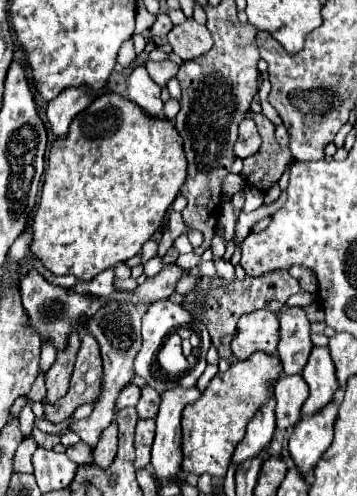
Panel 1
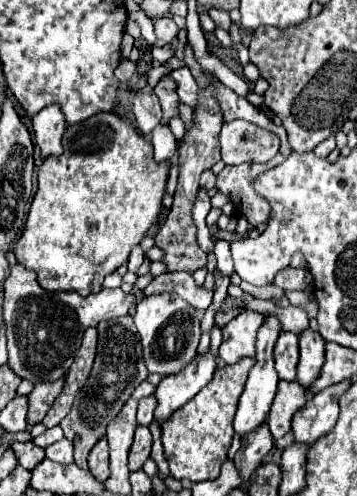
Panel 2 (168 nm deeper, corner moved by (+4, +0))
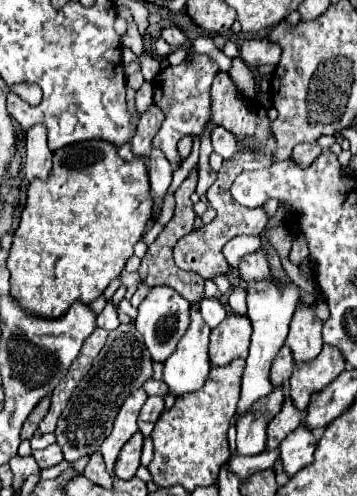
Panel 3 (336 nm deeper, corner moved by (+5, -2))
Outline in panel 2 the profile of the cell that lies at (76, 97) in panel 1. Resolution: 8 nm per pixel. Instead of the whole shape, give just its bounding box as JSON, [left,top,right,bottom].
[34,106,66,158]

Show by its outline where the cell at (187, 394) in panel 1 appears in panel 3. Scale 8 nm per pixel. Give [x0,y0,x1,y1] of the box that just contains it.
[163,306,211,396]

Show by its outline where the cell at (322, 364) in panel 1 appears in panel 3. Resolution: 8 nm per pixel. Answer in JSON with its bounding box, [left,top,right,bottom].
[287,304,323,362]

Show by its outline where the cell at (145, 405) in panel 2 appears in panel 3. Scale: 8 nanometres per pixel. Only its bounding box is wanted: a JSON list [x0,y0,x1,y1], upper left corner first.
[139,396,165,436]

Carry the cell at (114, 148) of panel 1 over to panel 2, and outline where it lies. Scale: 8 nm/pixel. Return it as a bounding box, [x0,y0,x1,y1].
[14,112,170,296]

